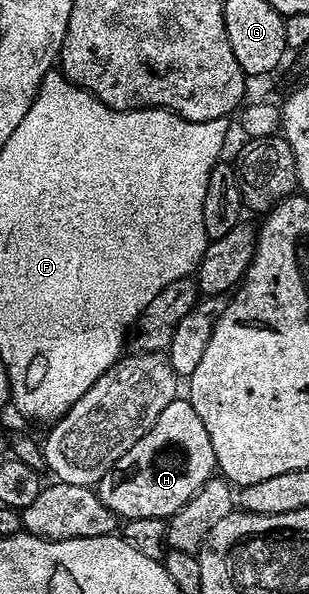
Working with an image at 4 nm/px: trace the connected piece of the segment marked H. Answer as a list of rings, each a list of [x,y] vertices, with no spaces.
[[[176,399],[168,403],[164,411],[160,411],[160,419],[152,423],[150,430],[128,451],[124,451],[120,459],[116,459],[114,466],[98,481],[96,492],[99,499],[113,513],[118,514],[119,518],[164,517],[169,519],[176,511],[180,511],[180,507],[184,507],[184,503],[188,503],[188,499],[192,499],[192,495],[196,495],[196,491],[200,491],[200,487],[204,487],[204,483],[215,476],[215,473],[212,439],[208,439],[208,431],[204,423],[200,423],[200,415],[196,415],[189,400]]]

